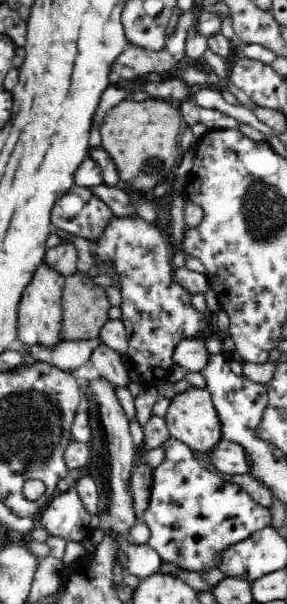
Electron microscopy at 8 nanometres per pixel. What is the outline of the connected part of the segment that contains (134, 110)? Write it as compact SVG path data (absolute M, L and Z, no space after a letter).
M149 98L143 101L124 100L107 111L100 126L102 148L105 149L117 166L118 178L128 182L132 191L150 195L157 184L168 186L173 174L182 160L179 152L179 132L184 127L179 105L161 98Z

